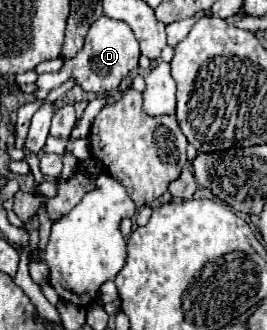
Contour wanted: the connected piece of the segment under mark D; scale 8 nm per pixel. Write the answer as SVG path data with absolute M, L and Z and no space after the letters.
M100 16L88 30L88 36L84 40L84 48L70 60L64 62L60 72L54 74L40 74L38 76L38 90L34 92L34 96L46 98L48 92L60 84L64 84L70 78L76 78L76 82L82 86L84 92L112 92L118 88L120 80L124 76L128 76L132 70L138 68L138 56L140 56L140 48L138 48L138 40L134 36L134 32L130 30L128 24L120 22L120 20L112 20L108 16Z

